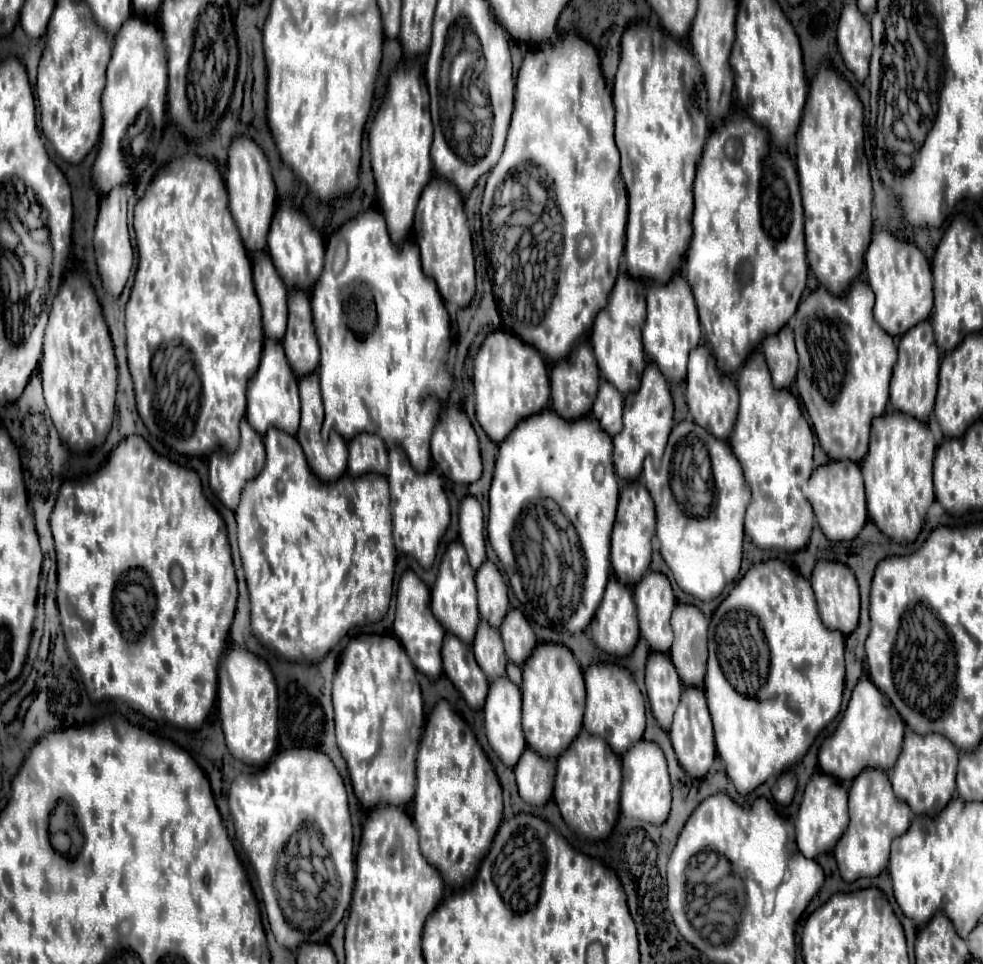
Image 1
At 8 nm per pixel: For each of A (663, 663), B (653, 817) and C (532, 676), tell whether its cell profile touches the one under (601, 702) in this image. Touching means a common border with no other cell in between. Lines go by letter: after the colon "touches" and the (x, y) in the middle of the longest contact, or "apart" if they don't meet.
A: touches (646, 700)
B: touches (632, 747)
C: touches (585, 699)

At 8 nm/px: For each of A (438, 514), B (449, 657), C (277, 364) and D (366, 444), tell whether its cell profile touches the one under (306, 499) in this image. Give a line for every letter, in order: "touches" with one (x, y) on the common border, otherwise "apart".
A: touches (391, 516)
B: apart
C: touches (280, 430)
D: touches (365, 474)

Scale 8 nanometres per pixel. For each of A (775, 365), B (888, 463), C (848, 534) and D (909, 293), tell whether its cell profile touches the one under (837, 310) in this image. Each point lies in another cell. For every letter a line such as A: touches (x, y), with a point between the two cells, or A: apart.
A: touches (796, 352)
B: touches (869, 436)
C: touches (845, 459)
D: touches (873, 312)

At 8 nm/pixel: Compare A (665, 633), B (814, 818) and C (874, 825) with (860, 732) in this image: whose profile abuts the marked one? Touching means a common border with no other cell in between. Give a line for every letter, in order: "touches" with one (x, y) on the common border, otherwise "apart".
A: apart
B: touches (833, 777)
C: touches (870, 768)

